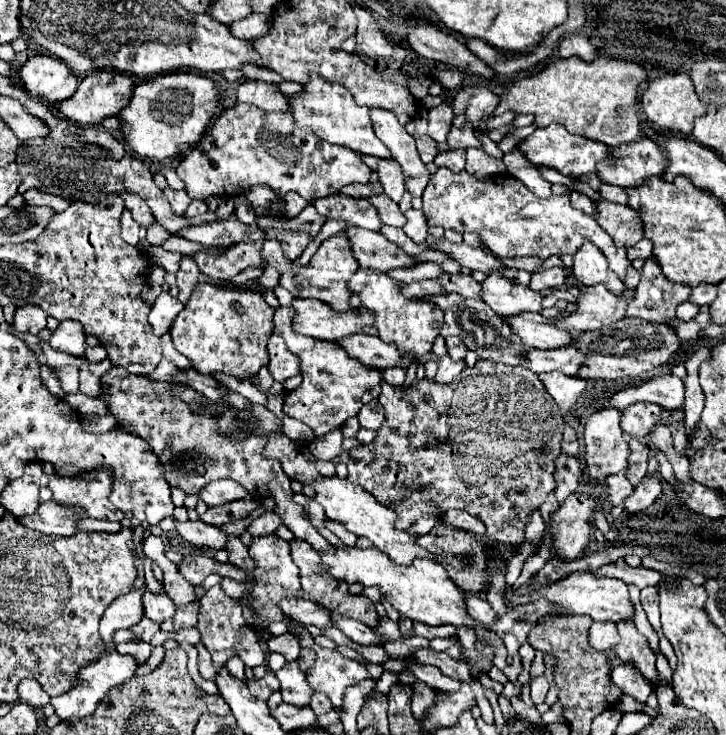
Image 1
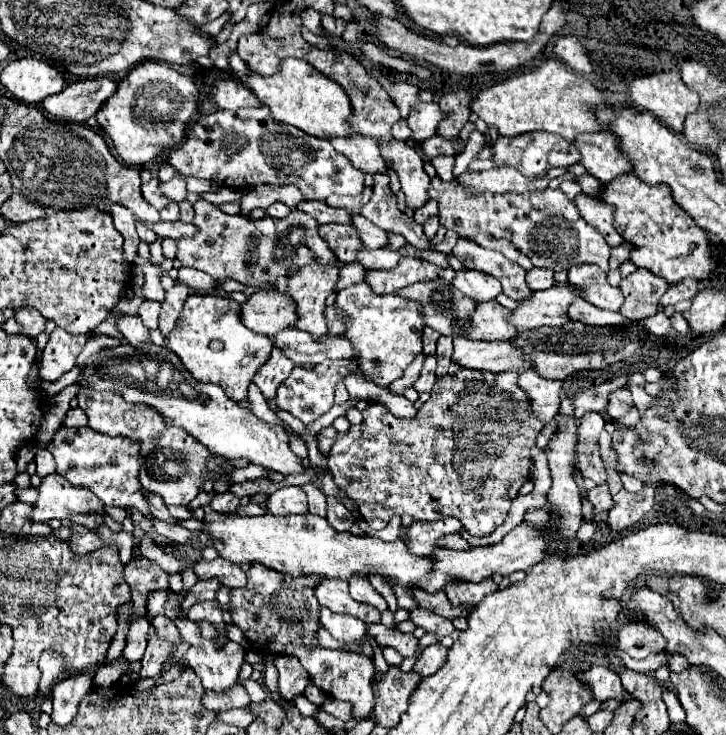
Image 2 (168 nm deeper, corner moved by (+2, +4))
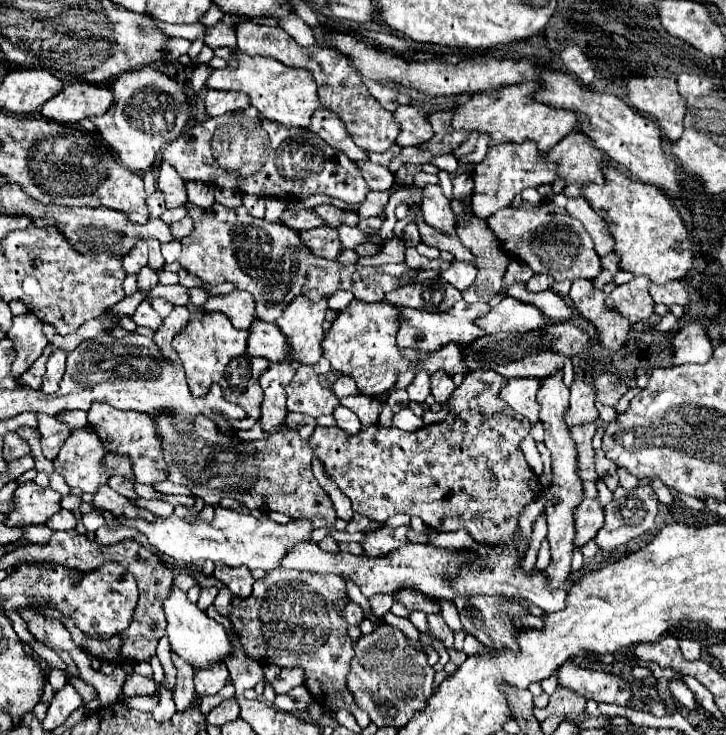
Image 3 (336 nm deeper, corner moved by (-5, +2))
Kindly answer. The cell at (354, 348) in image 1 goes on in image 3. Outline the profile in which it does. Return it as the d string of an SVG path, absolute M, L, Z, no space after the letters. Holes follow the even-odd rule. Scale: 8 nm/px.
M255 322L251 326L251 338L247 340L247 352L251 356L267 358L269 362L287 362L291 348L287 336L279 330L277 324L273 322Z

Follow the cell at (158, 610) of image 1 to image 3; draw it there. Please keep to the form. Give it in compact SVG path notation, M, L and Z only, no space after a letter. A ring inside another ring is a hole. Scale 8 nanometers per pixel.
M171 652L173 658L173 666L177 670L177 680L175 680L175 690L173 690L173 700L177 704L177 710L183 710L185 706L189 706L189 702L193 702L195 698L195 684L193 684L193 676L195 676L195 668L187 662L183 662L183 658L179 658L175 652Z

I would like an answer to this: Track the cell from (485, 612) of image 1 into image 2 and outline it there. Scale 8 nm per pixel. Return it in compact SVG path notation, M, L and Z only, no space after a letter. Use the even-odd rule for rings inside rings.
M416 588L416 600L420 600L420 608L428 608L428 610L432 610L432 612L448 618L448 620L452 620L456 616L468 616L470 614L470 608L454 608L448 602L448 598L446 598L444 592L428 594L428 592Z

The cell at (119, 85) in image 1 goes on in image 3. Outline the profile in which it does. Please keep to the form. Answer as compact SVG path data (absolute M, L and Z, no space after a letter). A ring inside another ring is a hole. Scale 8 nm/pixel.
M77 82L65 86L63 94L57 94L55 98L51 98L51 102L45 102L41 114L51 122L71 124L83 118L95 118L99 114L105 114L111 102L113 98L107 86Z

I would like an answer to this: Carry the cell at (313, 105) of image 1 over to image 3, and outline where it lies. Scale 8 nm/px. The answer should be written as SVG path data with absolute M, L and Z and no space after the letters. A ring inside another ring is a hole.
M233 50L239 58L239 66L235 70L223 68L213 70L213 74L207 80L209 88L215 90L239 90L245 92L251 98L251 106L259 110L259 114L267 120L277 120L279 124L287 128L299 128L307 130L311 124L311 116L315 110L321 110L321 100L317 92L317 84L311 78L311 74L303 68L287 68L279 60L265 58L265 56L249 56L239 50Z

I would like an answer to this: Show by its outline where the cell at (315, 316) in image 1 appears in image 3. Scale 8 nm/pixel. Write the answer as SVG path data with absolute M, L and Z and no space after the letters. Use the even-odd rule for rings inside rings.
M235 290L225 296L213 296L203 304L203 310L219 310L229 316L231 324L235 328L251 328L253 320L257 320L255 314L255 300L251 294Z

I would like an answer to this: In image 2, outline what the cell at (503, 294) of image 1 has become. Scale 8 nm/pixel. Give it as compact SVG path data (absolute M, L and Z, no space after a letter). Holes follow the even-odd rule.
M458 270L454 280L452 280L454 288L460 290L462 294L470 296L472 300L494 300L500 292L502 292L502 286L496 278L484 274L484 272L478 272L478 270Z

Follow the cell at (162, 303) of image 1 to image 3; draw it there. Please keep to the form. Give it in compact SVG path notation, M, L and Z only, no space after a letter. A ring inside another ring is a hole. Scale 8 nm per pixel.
M145 300L145 302L141 302L141 306L135 310L133 322L135 322L137 326L147 326L147 328L151 328L151 330L157 330L159 324L161 324L161 316L159 316L159 314L151 308L151 304Z

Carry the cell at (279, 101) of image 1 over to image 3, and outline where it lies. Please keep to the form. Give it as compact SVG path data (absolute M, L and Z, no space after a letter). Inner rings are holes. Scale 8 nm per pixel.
M209 90L205 94L205 108L209 116L221 116L225 112L237 112L249 108L251 102L247 94L243 92L221 92L221 90Z

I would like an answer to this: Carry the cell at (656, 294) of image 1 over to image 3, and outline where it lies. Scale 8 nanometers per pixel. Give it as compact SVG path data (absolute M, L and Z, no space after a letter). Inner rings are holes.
M635 276L631 282L617 286L607 296L607 304L615 306L631 322L649 318L655 312L655 302L649 294L649 282L651 280L647 276Z

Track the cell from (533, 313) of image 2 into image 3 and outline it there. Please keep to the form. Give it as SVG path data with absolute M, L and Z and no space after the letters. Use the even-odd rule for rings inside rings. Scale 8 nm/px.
M507 296L499 306L491 308L485 316L479 318L485 334L497 332L529 332L545 326L545 316L535 304L519 302Z

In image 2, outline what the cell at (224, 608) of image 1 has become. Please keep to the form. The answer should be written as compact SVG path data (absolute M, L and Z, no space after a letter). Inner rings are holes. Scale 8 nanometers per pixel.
M212 600L212 602L200 602L200 604L192 606L190 612L188 612L188 618L190 618L190 620L202 620L202 618L210 620L210 622L216 626L216 630L220 632L220 638L216 638L214 642L216 642L218 646L224 646L224 644L228 642L228 638L226 638L226 634L224 634L226 622L224 622L224 618L222 618L222 610L220 610L220 604L218 604L216 600Z

